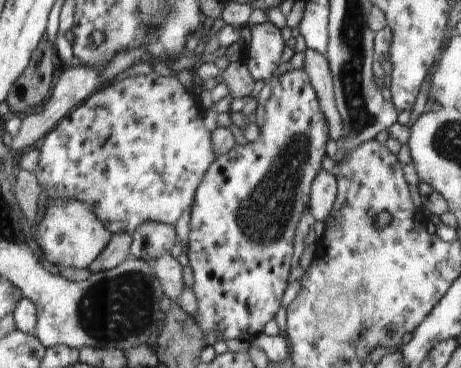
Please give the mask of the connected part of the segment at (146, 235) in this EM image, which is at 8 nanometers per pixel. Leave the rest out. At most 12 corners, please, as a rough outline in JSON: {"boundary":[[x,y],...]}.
{"boundary":[[143,222],[131,235],[130,256],[145,261],[170,253],[174,226]]}

